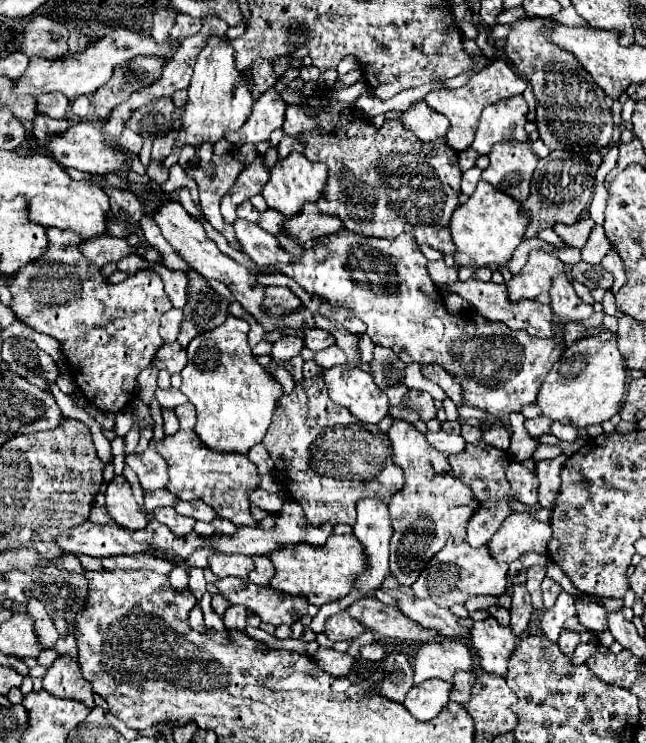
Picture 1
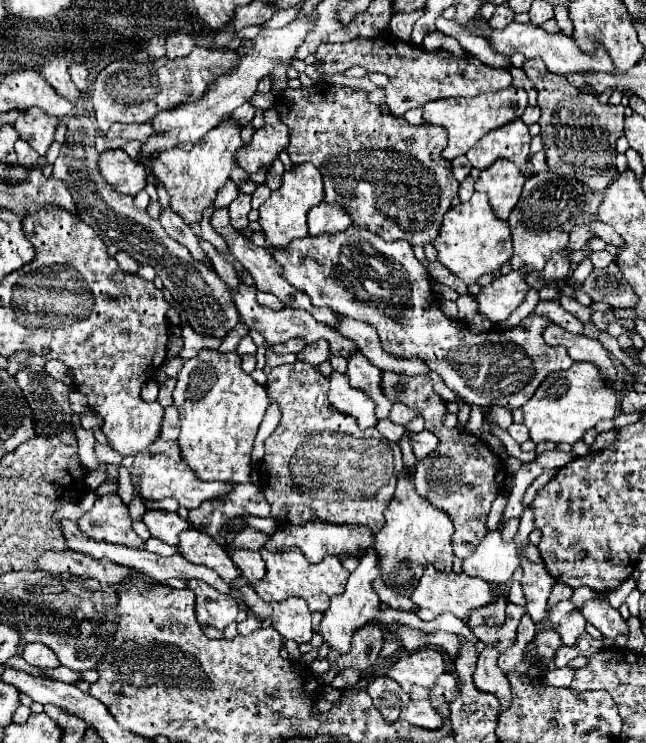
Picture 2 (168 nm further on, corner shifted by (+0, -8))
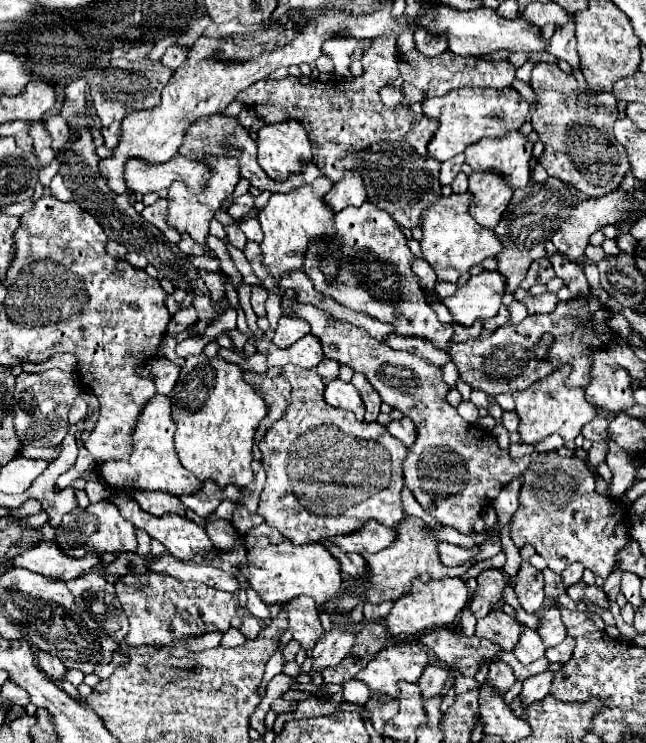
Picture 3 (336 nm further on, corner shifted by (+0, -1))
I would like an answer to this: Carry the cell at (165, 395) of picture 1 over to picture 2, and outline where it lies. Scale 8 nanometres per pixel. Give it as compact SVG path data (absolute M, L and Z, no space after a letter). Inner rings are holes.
M167 379L167 381L163 381L161 385L159 385L159 403L163 405L163 407L171 407L173 405L173 389L175 389L175 379Z

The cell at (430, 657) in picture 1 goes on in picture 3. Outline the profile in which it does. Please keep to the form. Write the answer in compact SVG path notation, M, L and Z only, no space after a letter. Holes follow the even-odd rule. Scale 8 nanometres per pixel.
M391 644L377 652L375 658L355 678L365 682L371 694L385 694L389 698L397 698L397 682L417 682L427 664L429 658L423 646Z

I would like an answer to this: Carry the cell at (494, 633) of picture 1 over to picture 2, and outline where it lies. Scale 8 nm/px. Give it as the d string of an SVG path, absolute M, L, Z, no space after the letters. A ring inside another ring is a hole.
M485 645L485 649L479 653L479 661L477 661L477 669L473 673L473 681L481 691L499 695L501 711L503 711L511 705L511 691L509 691L507 675L503 675L503 671L499 671L497 657L499 657L499 651L495 651L495 647Z

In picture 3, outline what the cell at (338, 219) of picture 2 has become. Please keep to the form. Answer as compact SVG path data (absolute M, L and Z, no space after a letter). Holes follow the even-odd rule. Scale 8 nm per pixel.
M345 172L343 178L333 184L331 192L325 196L325 202L335 210L341 212L347 206L361 206L367 200L363 178L357 172Z

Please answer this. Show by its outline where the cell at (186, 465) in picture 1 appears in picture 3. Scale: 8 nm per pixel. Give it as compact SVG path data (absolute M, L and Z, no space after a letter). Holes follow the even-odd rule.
M155 394L143 406L143 414L139 414L137 426L131 430L131 446L133 446L131 456L127 460L105 460L99 464L99 472L105 484L119 490L129 490L129 488L161 490L175 496L199 490L201 482L191 472L187 472L179 462L179 456L173 448L173 434L175 434L175 424L171 420L171 400L169 396Z

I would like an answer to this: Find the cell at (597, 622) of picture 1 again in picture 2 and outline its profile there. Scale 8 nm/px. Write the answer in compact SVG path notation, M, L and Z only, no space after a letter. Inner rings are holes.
M573 609L571 613L567 613L561 619L561 623L555 631L561 635L565 645L573 645L577 641L577 637L585 633L585 627L587 627L587 619L577 609Z

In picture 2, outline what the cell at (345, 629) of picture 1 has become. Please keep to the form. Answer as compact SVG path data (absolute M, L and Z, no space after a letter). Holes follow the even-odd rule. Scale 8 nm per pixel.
M367 623L367 627L361 627L359 631L355 631L355 639L351 639L351 651L347 655L339 655L339 651L329 651L329 663L339 665L341 671L345 667L355 667L359 671L367 671L377 661L381 645L383 645L383 629L379 625Z

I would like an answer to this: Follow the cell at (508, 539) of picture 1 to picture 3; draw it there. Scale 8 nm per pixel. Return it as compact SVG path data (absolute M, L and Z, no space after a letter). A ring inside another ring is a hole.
M441 542L441 544L439 544L439 560L441 560L441 564L445 564L445 566L461 566L461 564L469 562L477 550L479 550L479 548L465 550L465 548L459 548L459 546Z

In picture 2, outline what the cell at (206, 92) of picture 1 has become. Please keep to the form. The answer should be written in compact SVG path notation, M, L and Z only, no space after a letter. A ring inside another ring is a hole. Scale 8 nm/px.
M233 117L221 119L219 127L209 131L191 151L183 151L183 147L173 147L163 151L157 159L153 159L153 173L165 185L171 197L171 209L179 213L185 223L193 223L201 219L201 213L213 203L219 187L229 179L231 169L235 167L233 153L243 145L241 141L239 121Z

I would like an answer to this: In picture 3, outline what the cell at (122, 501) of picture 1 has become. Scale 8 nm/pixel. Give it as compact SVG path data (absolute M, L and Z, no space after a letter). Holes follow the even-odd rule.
M97 502L89 504L87 508L75 508L67 512L61 520L61 524L55 528L55 544L67 552L71 558L83 558L87 552L97 552L101 554L121 554L121 552L135 552L137 550L137 538L135 538L135 528L131 522L127 522L121 514L119 508L109 504L109 502Z

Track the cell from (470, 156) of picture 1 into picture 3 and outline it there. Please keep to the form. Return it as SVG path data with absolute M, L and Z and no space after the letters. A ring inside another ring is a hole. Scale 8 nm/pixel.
M463 154L453 156L451 160L443 162L443 164L441 164L441 172L439 172L439 182L441 182L443 186L445 186L445 184L451 184L453 178L461 172L463 162L465 162L465 156L463 156Z

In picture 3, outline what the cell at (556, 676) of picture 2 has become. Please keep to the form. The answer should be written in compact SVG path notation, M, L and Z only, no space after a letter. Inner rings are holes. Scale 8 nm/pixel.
M541 672L537 676L531 676L523 682L523 690L519 694L521 698L521 704L527 706L527 704L533 704L537 700L543 700L547 694L549 694L549 688L551 688L551 680L553 680L553 672Z

